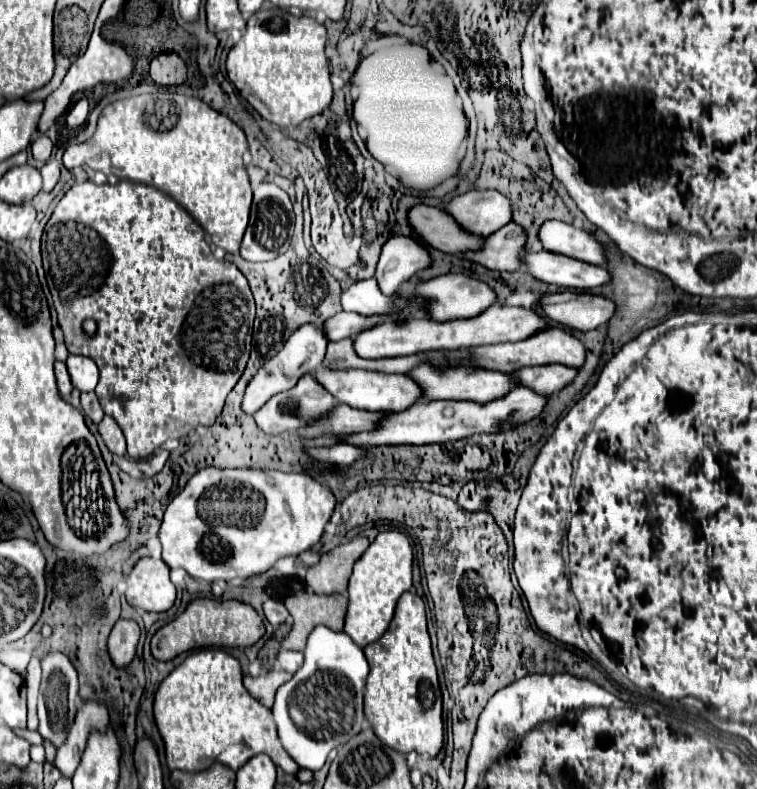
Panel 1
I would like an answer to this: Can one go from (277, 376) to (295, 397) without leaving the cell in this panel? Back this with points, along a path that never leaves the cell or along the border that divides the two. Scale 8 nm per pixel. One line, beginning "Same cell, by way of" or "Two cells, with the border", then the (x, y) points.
Two cells, with the border (253, 415), (272, 396), (293, 388), (303, 375), (315, 373)

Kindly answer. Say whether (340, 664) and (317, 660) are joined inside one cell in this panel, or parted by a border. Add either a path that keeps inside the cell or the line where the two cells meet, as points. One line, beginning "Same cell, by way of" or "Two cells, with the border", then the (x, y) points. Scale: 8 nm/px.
Same cell, by way of (329, 662)

